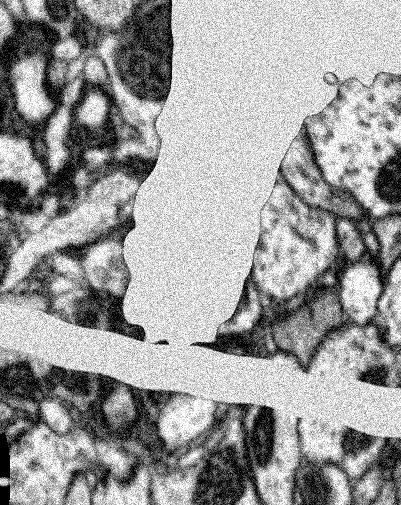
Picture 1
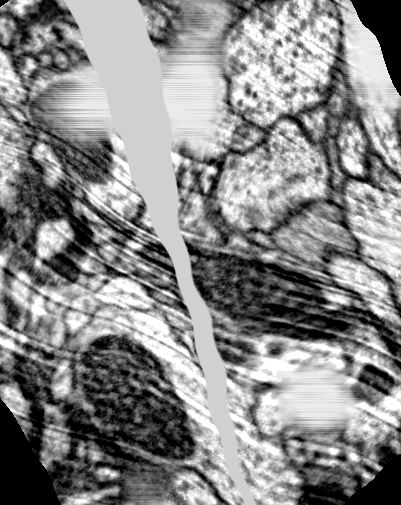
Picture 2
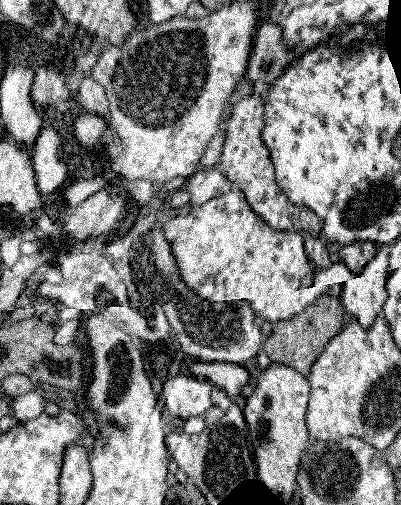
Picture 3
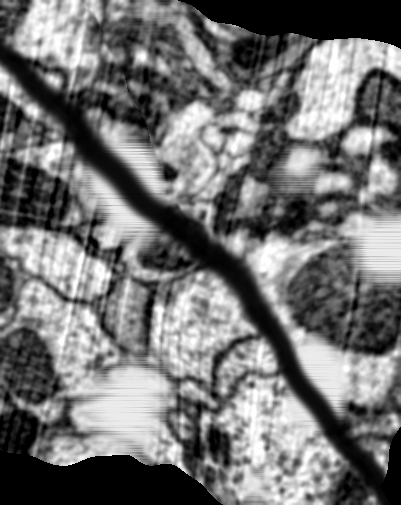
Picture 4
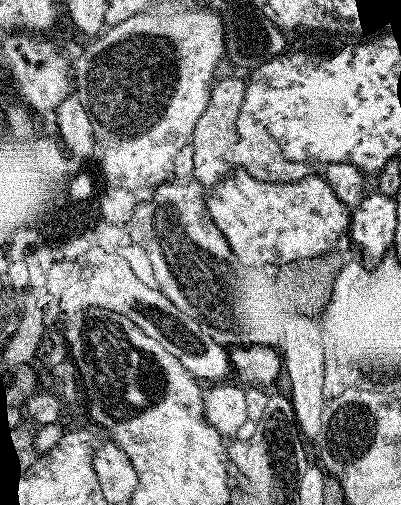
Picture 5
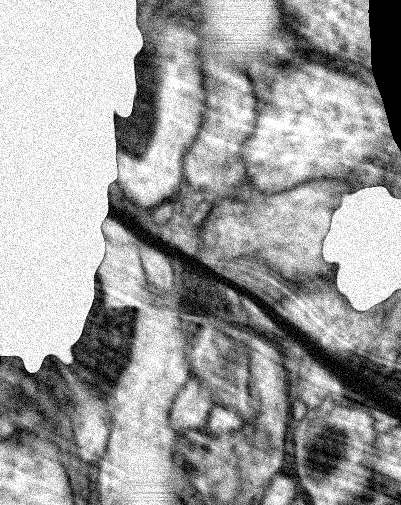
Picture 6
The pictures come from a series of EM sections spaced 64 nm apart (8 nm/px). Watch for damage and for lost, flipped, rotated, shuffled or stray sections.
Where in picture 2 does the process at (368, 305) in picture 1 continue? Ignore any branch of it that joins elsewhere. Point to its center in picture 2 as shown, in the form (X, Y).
(353, 147)

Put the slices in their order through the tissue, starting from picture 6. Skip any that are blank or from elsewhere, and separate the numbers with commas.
6, 2, 5, 4, 3, 1

